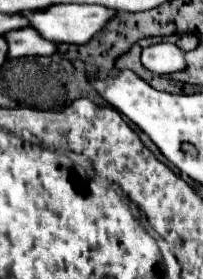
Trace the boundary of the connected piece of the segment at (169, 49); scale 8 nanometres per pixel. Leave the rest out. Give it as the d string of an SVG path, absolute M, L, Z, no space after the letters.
M167 42L145 48L141 54L141 62L147 70L155 74L173 74L187 68L185 52L175 44L167 44Z

